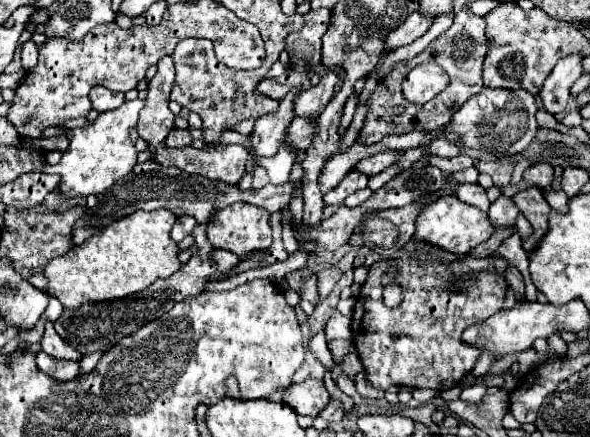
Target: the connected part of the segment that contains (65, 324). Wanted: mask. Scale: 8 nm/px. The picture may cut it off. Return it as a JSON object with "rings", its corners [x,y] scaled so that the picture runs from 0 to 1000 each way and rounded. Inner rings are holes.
{"rings":[[[336,513],[325,531],[329,540],[329,558],[332,558],[332,577],[325,581],[325,590],[305,613],[305,622],[298,622],[292,636],[285,641],[264,641],[254,659],[207,682],[207,686],[190,686],[190,691],[169,691],[169,696],[142,696],[132,709],[108,709],[105,723],[92,737],[92,755],[119,787],[125,787],[139,810],[153,810],[153,805],[180,805],[186,792],[193,792],[203,773],[231,760],[234,751],[241,751],[244,741],[271,728],[278,714],[285,714],[298,691],[308,691],[319,677],[339,673],[346,664],[349,636],[356,627],[363,627],[363,595],[359,595],[359,572],[366,563],[359,563],[349,545],[349,513]]]}

